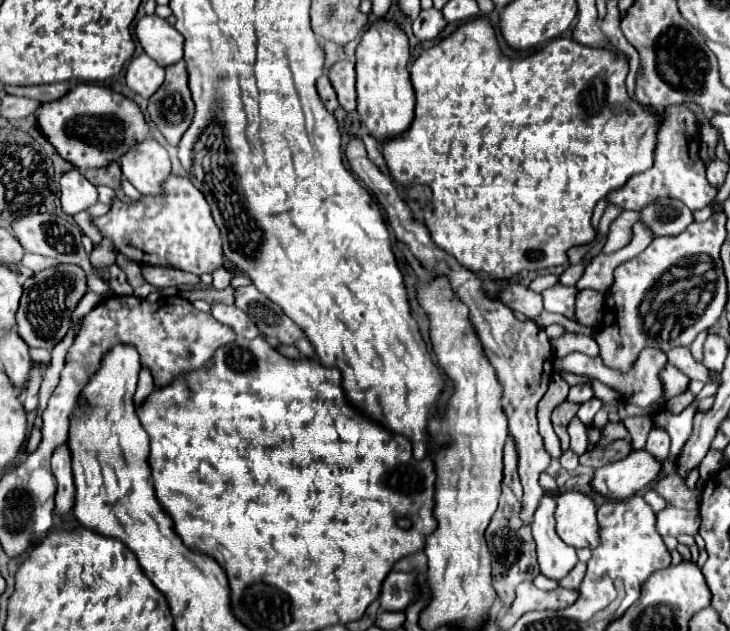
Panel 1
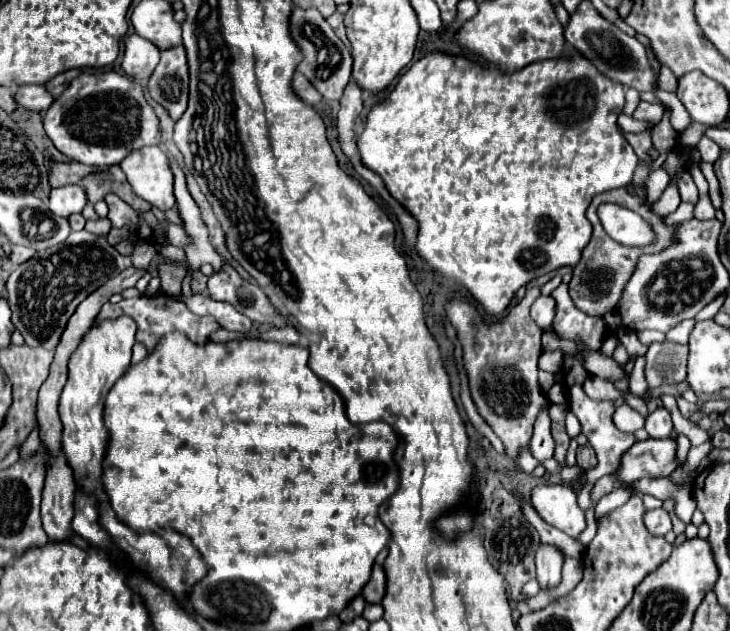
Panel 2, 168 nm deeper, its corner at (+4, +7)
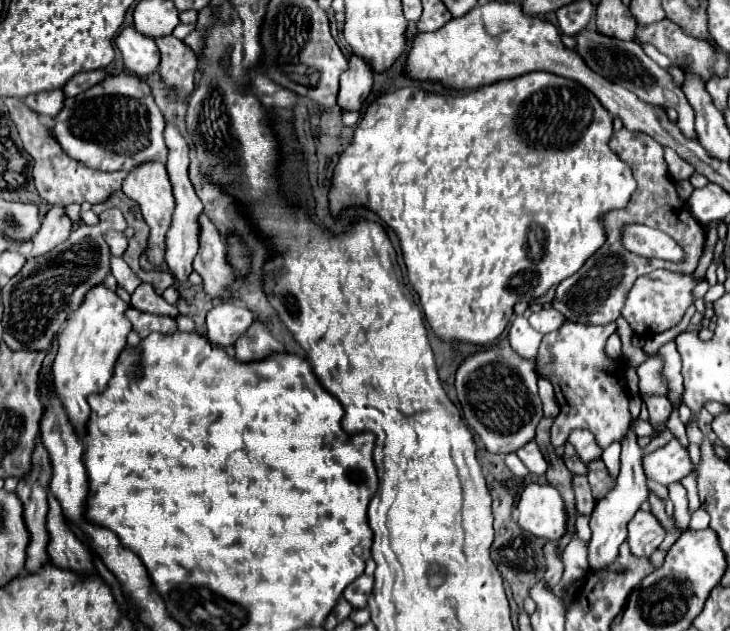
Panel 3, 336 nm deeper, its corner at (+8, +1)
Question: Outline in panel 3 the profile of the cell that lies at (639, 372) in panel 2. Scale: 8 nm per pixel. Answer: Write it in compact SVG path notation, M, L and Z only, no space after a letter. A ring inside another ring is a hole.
M658 355L650 357L646 363L638 367L640 377L640 393L656 393L656 395L668 395L668 385L662 375L662 359Z

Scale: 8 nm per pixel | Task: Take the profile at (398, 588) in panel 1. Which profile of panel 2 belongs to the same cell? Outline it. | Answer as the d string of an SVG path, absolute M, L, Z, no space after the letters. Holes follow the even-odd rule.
M374 565L372 569L372 577L370 581L364 585L362 589L362 595L368 603L380 603L382 597L386 595L386 573L384 573L384 567L382 565Z

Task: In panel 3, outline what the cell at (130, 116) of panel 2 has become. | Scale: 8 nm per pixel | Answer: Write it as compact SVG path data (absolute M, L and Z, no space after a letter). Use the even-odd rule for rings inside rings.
M120 73L120 75L110 75L102 83L94 85L92 89L84 91L78 97L66 99L64 109L54 117L54 135L62 149L76 161L98 169L98 171L130 171L138 167L138 163L146 161L166 161L166 143L164 143L164 115L154 103L154 95L150 91L150 85L144 79L138 79L132 73Z

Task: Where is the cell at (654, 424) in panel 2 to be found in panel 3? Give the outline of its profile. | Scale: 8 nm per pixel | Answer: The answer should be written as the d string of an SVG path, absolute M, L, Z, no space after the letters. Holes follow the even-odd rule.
M642 395L648 413L650 413L650 423L658 427L658 423L666 421L670 417L670 401L662 395Z

